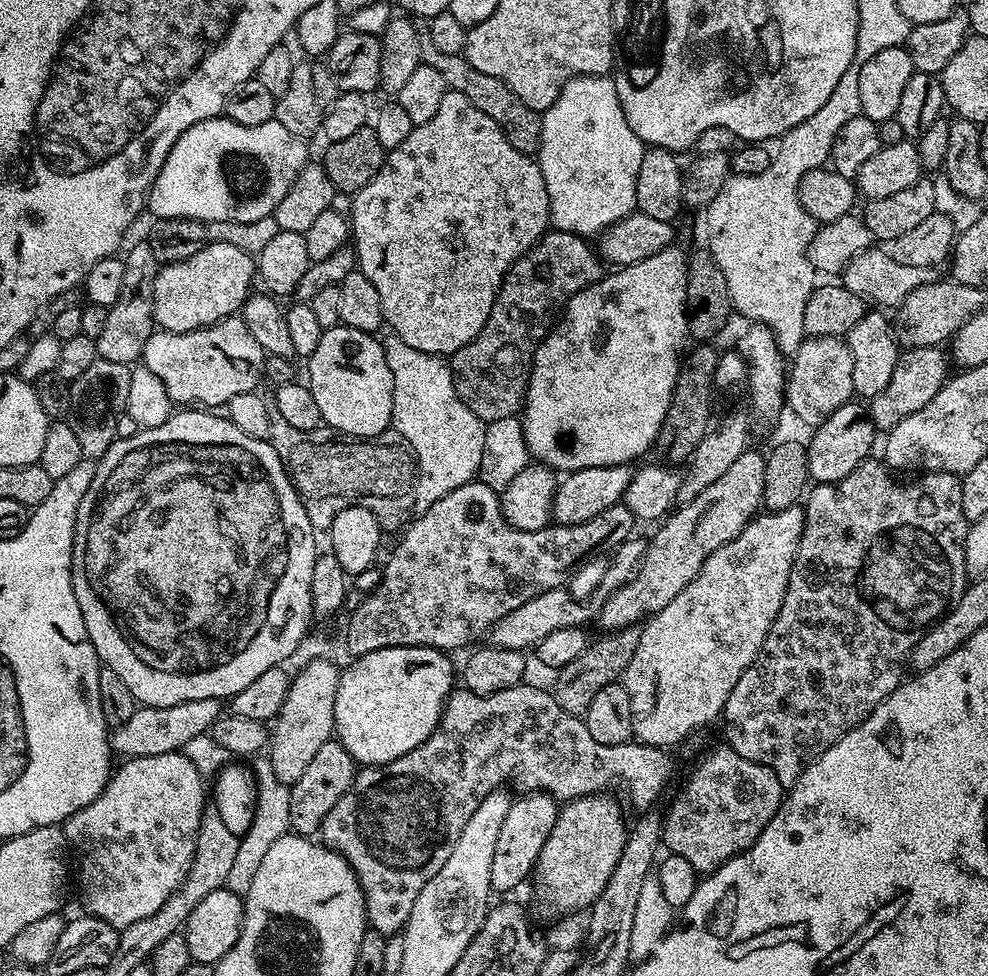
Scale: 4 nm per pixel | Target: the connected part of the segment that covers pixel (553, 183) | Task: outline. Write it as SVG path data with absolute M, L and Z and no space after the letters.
M606 74L571 78L561 89L557 100L543 111L541 117L540 145L536 151L536 161L546 181L547 198L550 200L549 225L555 231L596 236L635 211L637 176L646 146L626 121L615 81Z

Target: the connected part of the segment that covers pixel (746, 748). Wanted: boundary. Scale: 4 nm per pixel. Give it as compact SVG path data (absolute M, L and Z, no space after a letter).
M869 458L863 460L843 483L816 484L807 493L806 503L803 505L804 529L798 542L794 566L790 570L782 610L778 610L778 618L774 618L762 650L758 650L754 662L744 671L742 678L738 678L738 686L730 690L730 698L726 698L722 721L724 720L724 736L728 739L725 740L727 747L742 754L742 758L750 758L771 768L786 790L796 785L798 778L813 760L819 758L831 744L842 739L851 728L860 725L902 683L906 676L904 667L909 667L912 649L916 647L924 631L949 611L958 602L958 598L962 598L970 583L964 549L970 521L962 514L961 477L954 472L925 472L912 478L917 480L912 480L909 484L899 484L891 475L895 476L879 459Z

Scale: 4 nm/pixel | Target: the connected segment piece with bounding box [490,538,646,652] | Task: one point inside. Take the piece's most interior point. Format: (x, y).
(523, 629)

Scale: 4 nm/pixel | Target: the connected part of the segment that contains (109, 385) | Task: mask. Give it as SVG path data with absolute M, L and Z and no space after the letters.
M98 358L94 366L90 366L86 374L82 374L82 378L71 381L66 419L82 446L82 454L86 460L101 460L118 438L119 432L116 431L120 428L120 416L122 420L126 413L126 398L130 398L131 373L132 368L125 363Z

